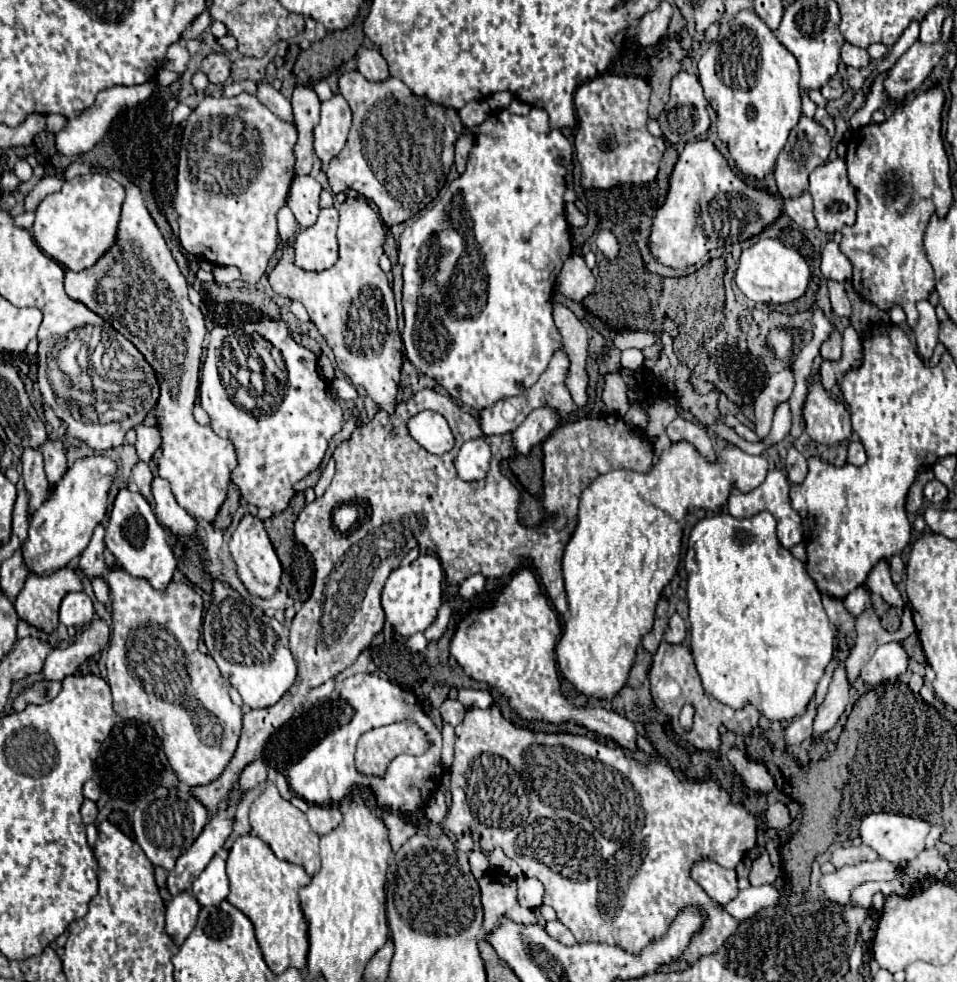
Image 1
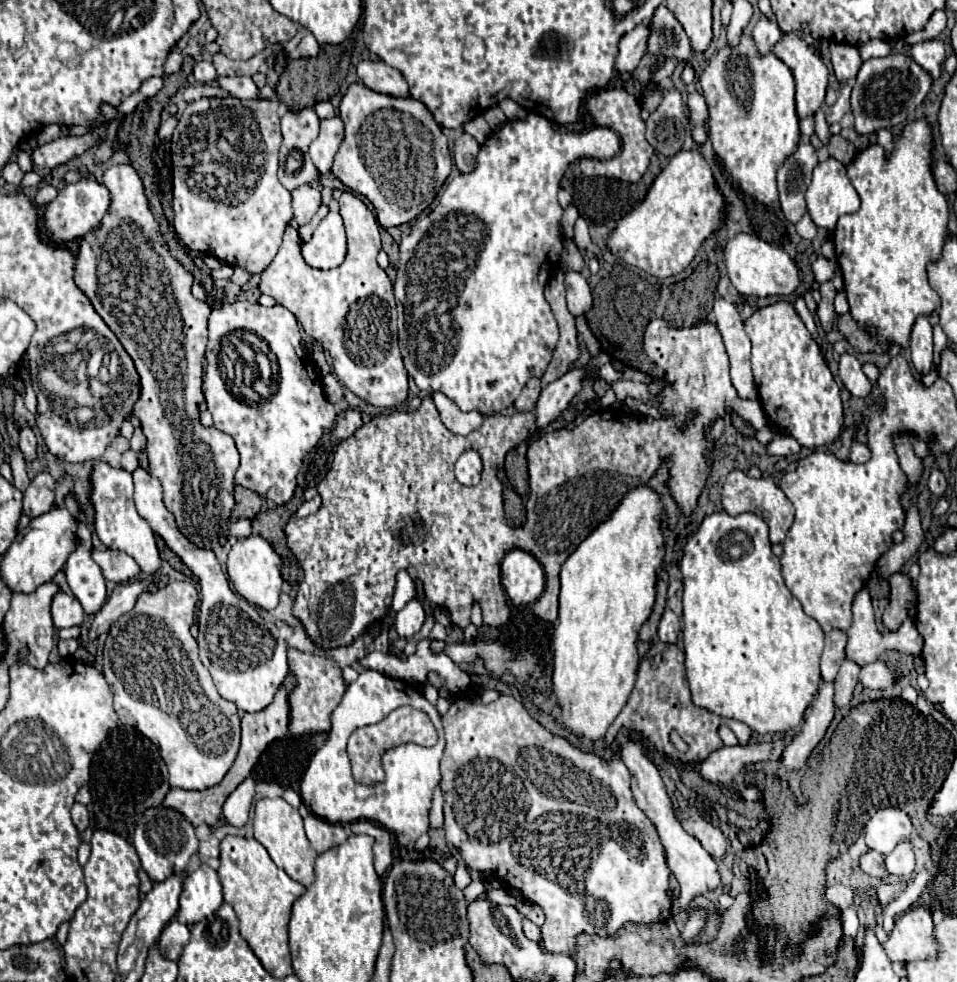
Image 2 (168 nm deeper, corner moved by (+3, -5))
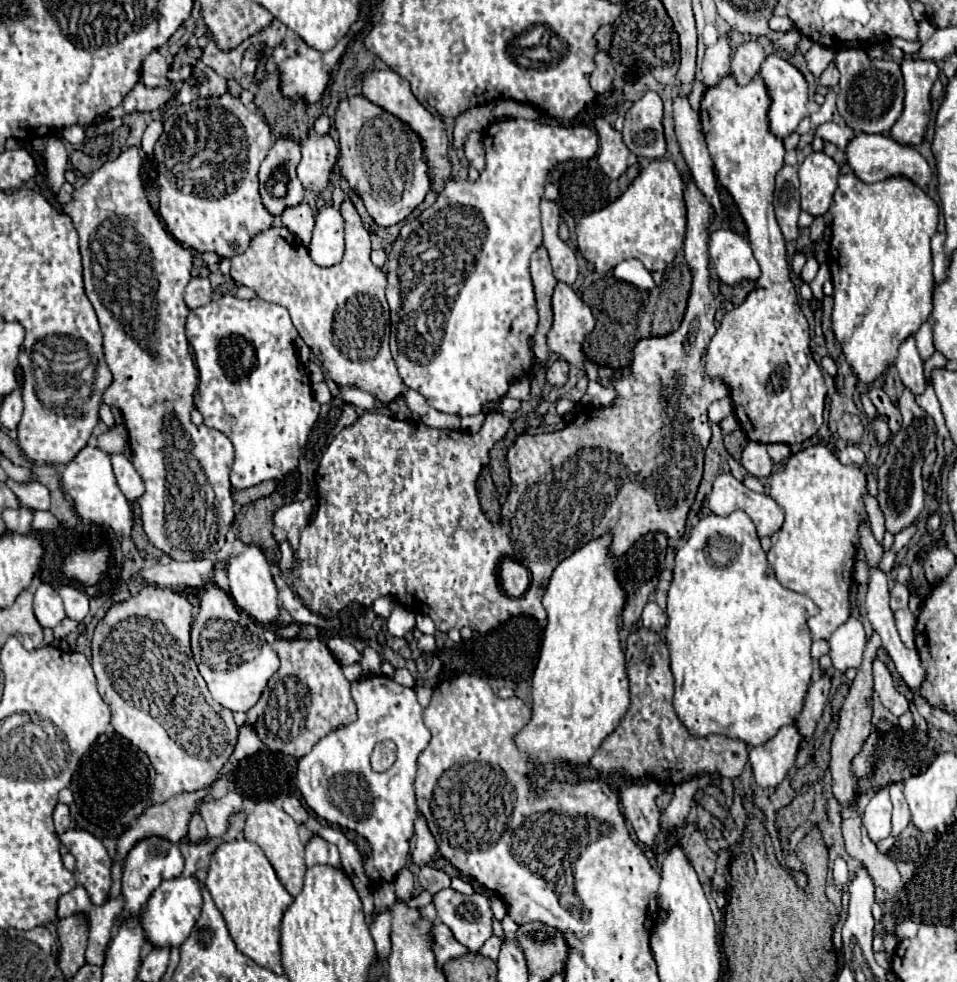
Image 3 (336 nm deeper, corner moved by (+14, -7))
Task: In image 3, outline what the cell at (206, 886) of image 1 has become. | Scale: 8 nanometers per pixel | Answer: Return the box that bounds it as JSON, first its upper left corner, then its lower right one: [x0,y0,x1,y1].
[142,876,202,946]

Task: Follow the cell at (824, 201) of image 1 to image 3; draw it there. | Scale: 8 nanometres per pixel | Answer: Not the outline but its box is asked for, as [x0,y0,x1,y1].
[800,152,840,216]

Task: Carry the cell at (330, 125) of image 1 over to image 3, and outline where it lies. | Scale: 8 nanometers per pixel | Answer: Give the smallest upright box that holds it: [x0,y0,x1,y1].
[298,130,338,192]

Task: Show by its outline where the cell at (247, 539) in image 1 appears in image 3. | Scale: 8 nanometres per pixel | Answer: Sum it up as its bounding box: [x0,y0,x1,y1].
[228,546,278,624]

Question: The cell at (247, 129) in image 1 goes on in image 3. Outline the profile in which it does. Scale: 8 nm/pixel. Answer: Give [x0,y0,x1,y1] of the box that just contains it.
[154,94,274,258]

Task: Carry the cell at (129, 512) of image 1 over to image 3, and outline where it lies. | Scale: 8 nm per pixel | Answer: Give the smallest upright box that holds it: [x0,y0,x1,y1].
[62,446,134,540]

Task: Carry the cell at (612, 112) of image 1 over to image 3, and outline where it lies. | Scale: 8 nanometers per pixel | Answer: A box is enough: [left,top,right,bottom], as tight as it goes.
[592,116,637,178]

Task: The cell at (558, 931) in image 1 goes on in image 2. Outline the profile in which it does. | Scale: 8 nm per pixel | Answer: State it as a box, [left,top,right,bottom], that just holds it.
[523,918,541,942]

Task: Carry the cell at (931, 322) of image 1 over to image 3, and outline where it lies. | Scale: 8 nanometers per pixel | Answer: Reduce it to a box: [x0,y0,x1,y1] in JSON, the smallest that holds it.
[896,336,926,394]

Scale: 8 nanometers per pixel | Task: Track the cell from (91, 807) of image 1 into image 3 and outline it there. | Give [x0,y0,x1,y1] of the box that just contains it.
[54,804,70,834]

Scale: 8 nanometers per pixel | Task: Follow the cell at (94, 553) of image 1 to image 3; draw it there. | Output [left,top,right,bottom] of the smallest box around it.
[60,586,90,622]

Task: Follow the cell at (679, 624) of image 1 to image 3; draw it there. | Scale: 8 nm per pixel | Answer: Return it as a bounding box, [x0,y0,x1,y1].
[642,602,668,632]

